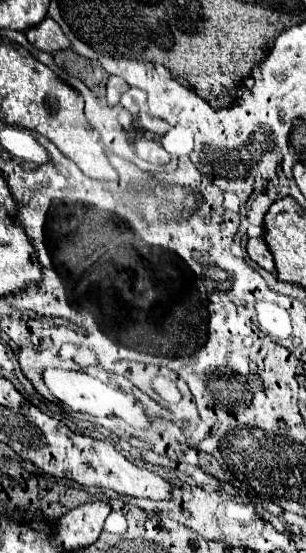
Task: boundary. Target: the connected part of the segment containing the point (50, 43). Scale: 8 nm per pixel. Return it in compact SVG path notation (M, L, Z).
M45 17L45 21L41 21L41 25L27 29L25 35L33 47L37 47L39 51L45 51L45 53L53 53L53 51L61 51L61 49L71 47L71 43L63 35L61 27L49 17Z

